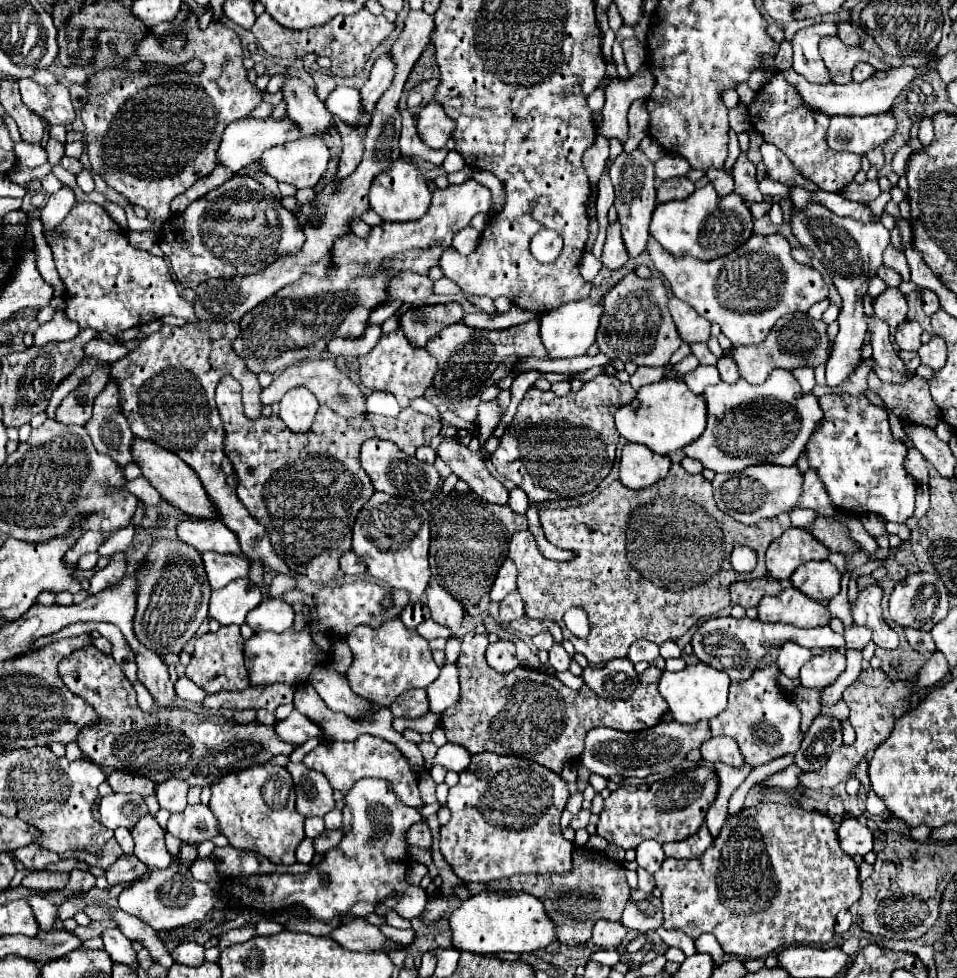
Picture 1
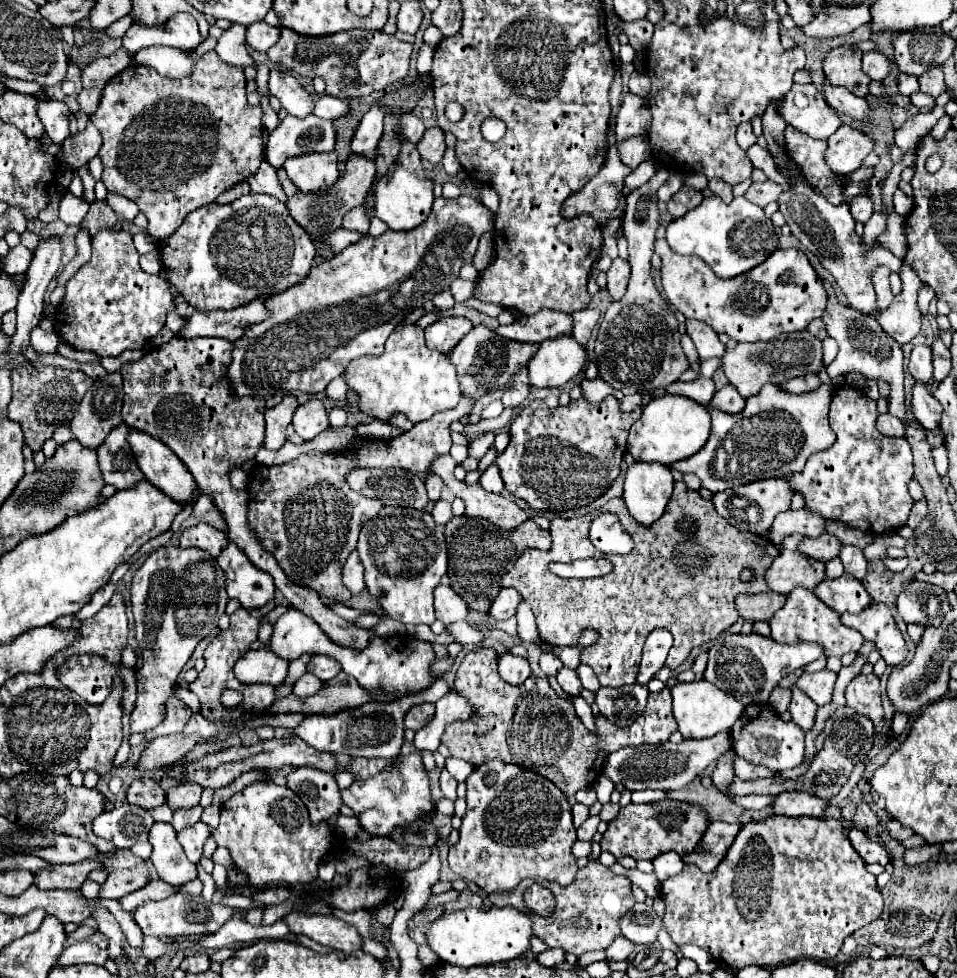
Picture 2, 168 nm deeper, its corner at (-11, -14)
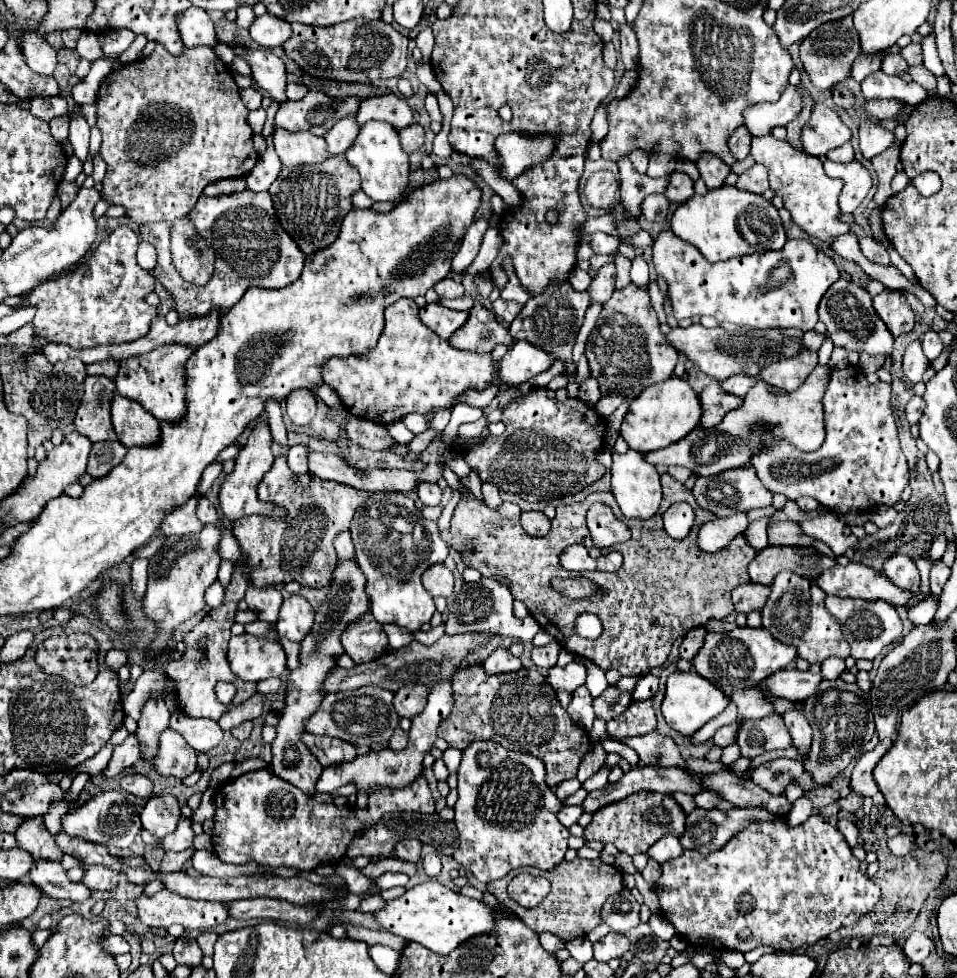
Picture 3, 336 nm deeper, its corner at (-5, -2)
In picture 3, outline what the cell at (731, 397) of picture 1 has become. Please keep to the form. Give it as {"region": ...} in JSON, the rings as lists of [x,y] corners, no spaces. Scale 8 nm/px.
{"region":[[[818,364],[814,372],[806,378],[806,382],[794,392],[772,390],[764,380],[758,380],[746,394],[744,404],[736,408],[736,418],[746,418],[746,428],[742,434],[732,436],[720,430],[720,426],[714,428],[698,426],[694,428],[694,432],[690,432],[690,436],[686,436],[686,440],[680,440],[678,444],[670,444],[670,448],[662,448],[658,452],[648,452],[646,460],[656,466],[658,464],[684,466],[692,470],[696,476],[716,476],[732,468],[748,466],[752,456],[760,448],[770,448],[780,440],[790,442],[802,452],[814,452],[822,446],[826,436],[822,396],[826,392],[828,380],[830,380],[830,368],[822,364]]]}

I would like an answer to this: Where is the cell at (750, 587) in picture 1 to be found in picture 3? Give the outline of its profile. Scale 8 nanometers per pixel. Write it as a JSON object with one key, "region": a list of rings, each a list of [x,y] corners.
{"region":[[[742,584],[738,588],[732,590],[732,602],[736,612],[748,614],[750,610],[762,610],[766,600],[770,596],[770,586],[762,586],[762,584]]]}

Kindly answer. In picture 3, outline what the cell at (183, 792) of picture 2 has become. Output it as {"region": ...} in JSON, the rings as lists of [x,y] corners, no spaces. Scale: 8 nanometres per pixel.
{"region":[[[166,728],[160,734],[160,748],[155,756],[154,770],[164,776],[176,776],[186,778],[196,768],[196,752],[186,744],[186,740]]]}

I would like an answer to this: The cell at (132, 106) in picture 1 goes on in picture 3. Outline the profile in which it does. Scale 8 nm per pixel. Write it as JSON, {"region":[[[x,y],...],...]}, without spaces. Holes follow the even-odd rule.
{"region":[[[156,46],[156,50],[144,60],[120,64],[114,68],[100,84],[96,106],[96,126],[102,132],[100,156],[108,166],[102,182],[106,198],[112,204],[124,206],[128,210],[126,216],[136,224],[164,220],[172,222],[172,262],[186,282],[204,286],[212,276],[214,256],[210,256],[210,248],[202,244],[202,238],[197,235],[188,212],[194,208],[206,184],[220,178],[244,176],[258,162],[258,154],[252,146],[252,128],[246,122],[248,108],[240,100],[240,88],[236,86],[230,68],[214,54],[210,46],[186,48],[180,56],[172,56],[166,52],[166,48]],[[189,237],[193,237],[192,245],[187,244]]]}

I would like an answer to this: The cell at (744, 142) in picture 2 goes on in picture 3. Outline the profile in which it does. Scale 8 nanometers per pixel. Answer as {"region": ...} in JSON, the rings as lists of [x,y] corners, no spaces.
{"region":[[[744,124],[730,136],[728,144],[738,160],[744,160],[750,154],[750,140],[752,140],[752,136],[750,136],[748,128],[744,128]]]}

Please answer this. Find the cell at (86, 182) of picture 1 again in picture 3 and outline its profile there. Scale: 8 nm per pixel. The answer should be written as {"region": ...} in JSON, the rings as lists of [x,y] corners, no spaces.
{"region":[[[80,106],[74,108],[72,112],[72,120],[70,120],[70,136],[68,142],[74,148],[74,156],[84,164],[88,158],[88,138],[90,138],[90,126],[86,124],[86,120],[80,116],[78,112]]]}

